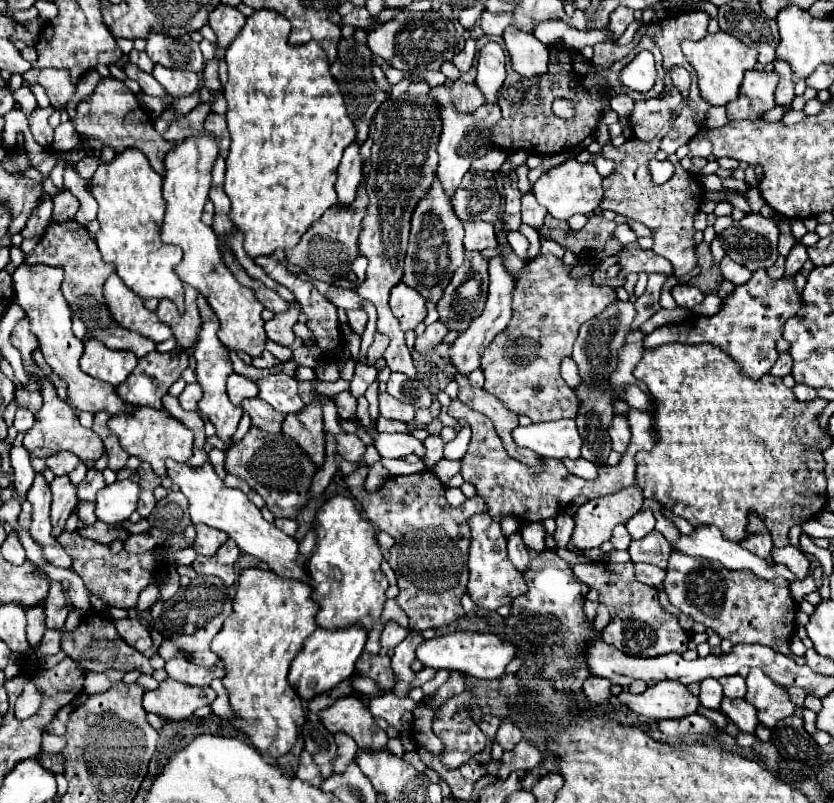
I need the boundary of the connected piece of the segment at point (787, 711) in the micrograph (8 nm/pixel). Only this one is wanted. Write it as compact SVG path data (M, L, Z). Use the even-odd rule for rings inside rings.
M750 670L746 678L746 698L756 710L758 718L764 726L772 728L778 720L792 716L796 706L790 702L790 696L782 686L778 686L770 676L762 674L762 670Z

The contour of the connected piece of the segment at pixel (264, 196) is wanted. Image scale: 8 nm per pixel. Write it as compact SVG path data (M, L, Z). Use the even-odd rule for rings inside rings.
M256 10L244 24L244 28L240 30L238 38L226 48L226 64L228 64L228 82L224 86L224 96L228 100L228 112L226 112L226 120L228 120L228 132L230 132L230 138L232 138L232 146L230 146L230 152L228 152L228 158L226 158L226 180L224 180L224 190L226 194L230 196L232 200L232 212L230 212L230 218L234 220L236 228L244 232L244 250L248 252L250 258L256 258L256 256L268 256L268 254L274 254L276 250L284 250L284 248L290 248L290 246L296 246L298 244L298 238L306 232L306 228L316 222L330 206L336 204L336 190L334 190L334 184L336 184L336 170L338 170L338 162L342 158L342 150L346 150L346 146L356 138L356 128L354 128L354 122L350 120L348 116L348 110L346 110L346 102L344 102L344 96L340 92L340 84L338 80L332 76L330 72L330 62L328 62L328 56L326 52L316 44L316 42L308 42L308 44L298 44L298 46L292 46L288 42L288 36L290 36L290 22L278 14L276 10Z

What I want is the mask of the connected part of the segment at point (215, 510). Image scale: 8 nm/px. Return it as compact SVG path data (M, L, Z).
M168 462L168 476L176 486L180 486L180 492L188 498L190 518L194 524L206 524L226 532L242 552L260 558L270 566L272 572L308 582L308 576L302 568L304 562L298 560L298 542L286 536L274 524L266 522L260 510L248 500L248 496L244 496L240 490L228 488L224 480L214 472L214 466L210 462L198 468L192 468L186 463Z

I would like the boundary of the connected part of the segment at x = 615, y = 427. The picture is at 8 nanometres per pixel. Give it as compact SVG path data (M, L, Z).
M614 416L612 426L610 426L610 438L612 438L612 448L618 454L624 454L630 444L630 424L624 416Z

